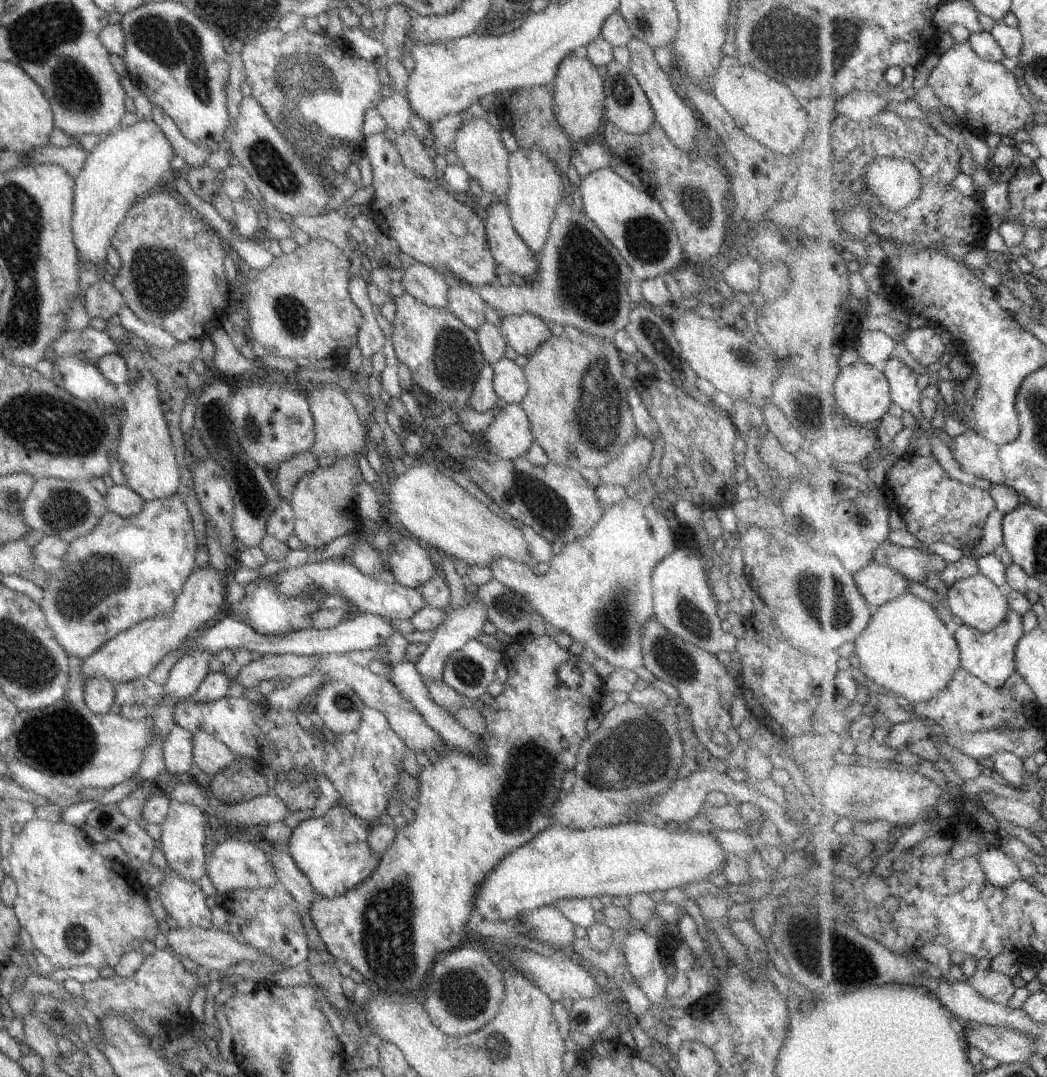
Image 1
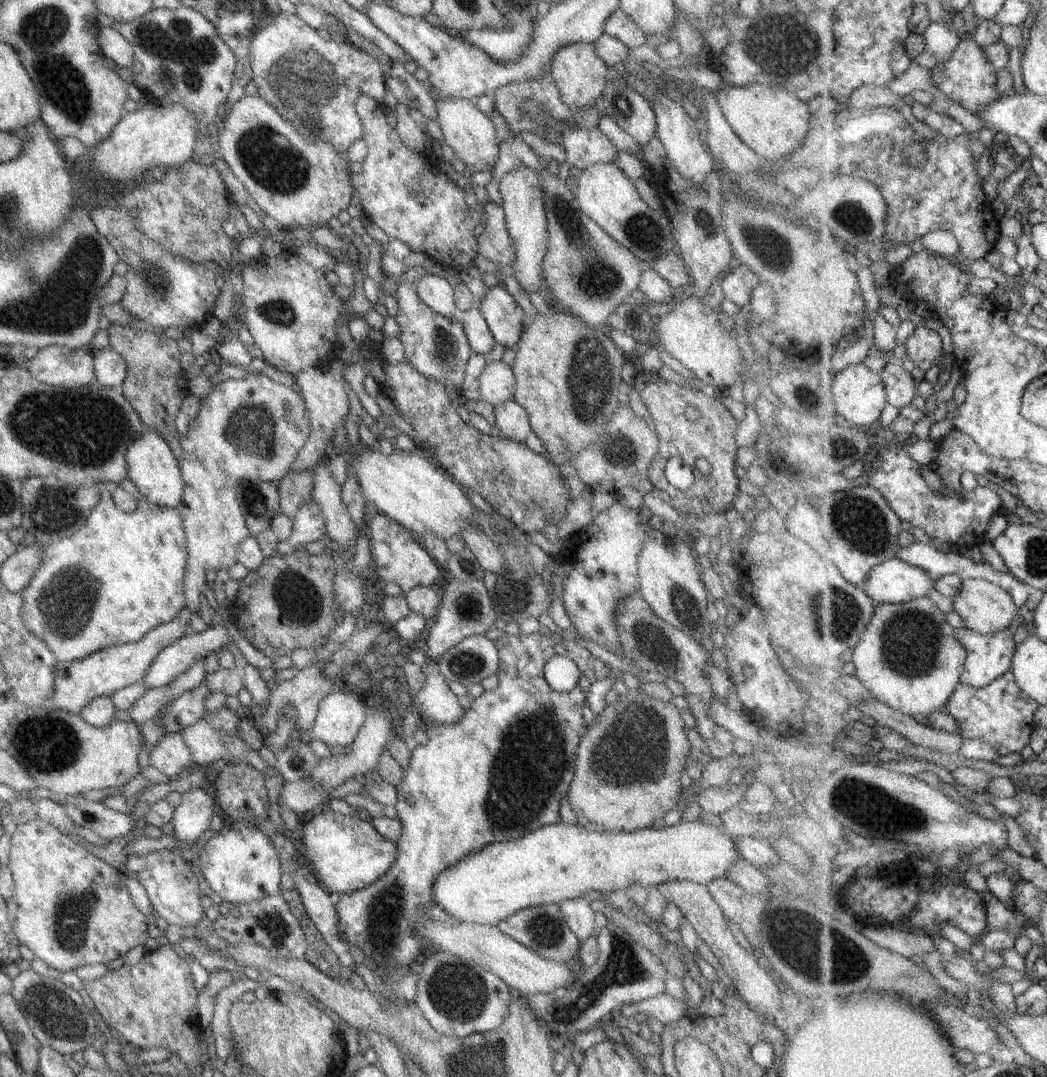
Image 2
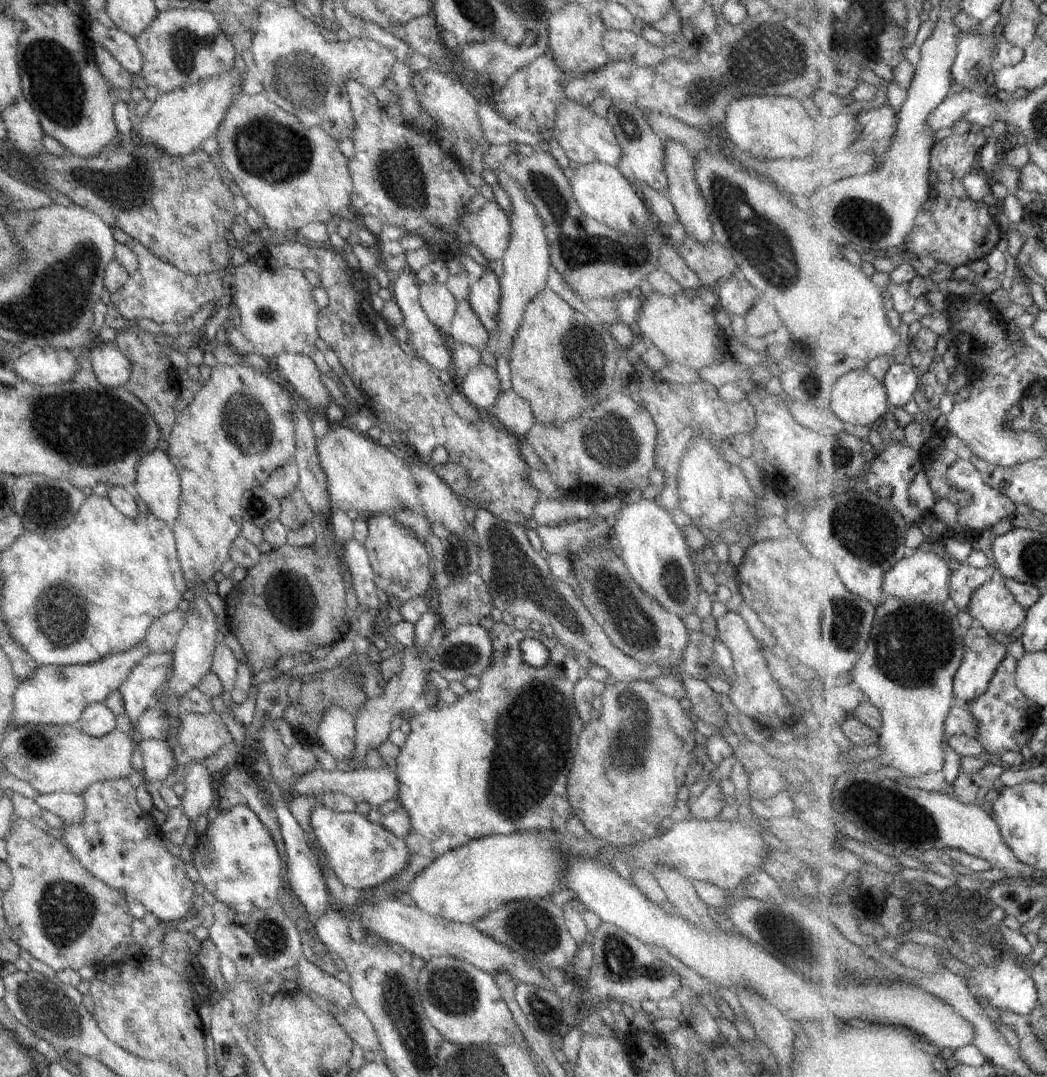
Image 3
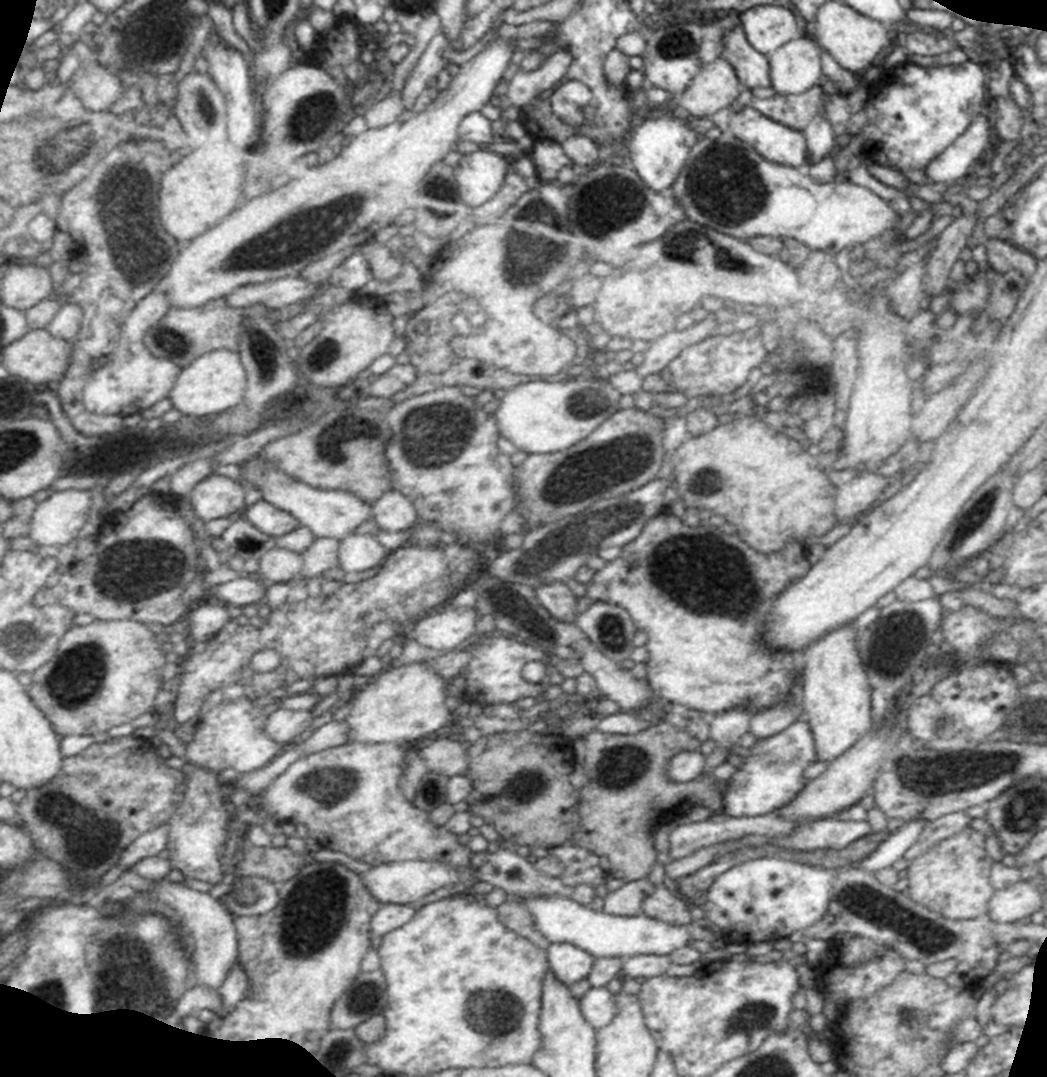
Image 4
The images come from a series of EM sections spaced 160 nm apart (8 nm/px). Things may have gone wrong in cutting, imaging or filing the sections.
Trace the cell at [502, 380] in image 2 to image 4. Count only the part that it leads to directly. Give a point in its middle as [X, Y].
[357, 552]

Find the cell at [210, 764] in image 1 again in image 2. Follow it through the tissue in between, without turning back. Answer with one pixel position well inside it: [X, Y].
[206, 747]

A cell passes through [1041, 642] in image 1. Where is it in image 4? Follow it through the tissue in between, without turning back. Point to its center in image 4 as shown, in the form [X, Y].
[795, 67]

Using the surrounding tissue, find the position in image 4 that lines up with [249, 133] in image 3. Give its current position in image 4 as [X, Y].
[63, 704]

